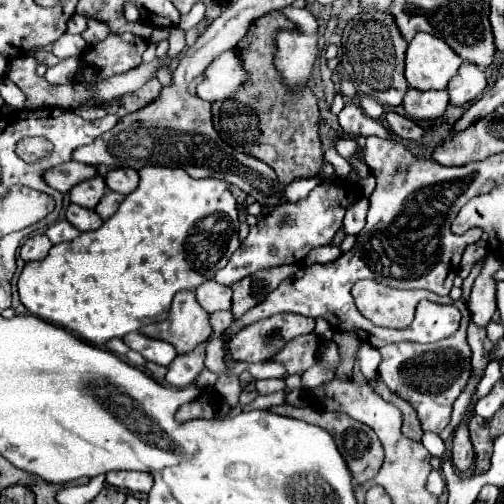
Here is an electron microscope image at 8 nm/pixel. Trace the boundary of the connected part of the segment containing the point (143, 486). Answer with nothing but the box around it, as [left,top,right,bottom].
[106,470,154,492]

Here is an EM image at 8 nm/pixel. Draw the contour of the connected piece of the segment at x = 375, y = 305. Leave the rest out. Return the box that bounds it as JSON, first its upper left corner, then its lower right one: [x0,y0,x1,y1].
[352,280,443,330]

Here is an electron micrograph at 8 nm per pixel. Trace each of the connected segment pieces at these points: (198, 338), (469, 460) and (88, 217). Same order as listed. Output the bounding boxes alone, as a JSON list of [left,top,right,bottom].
[[140,292,212,354],[452,418,474,472],[66,204,102,232]]

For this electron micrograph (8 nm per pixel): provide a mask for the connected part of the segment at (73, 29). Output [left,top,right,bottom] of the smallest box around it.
[68,14,86,34]

